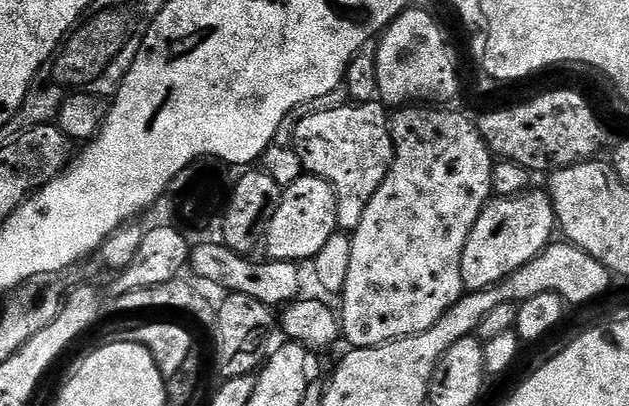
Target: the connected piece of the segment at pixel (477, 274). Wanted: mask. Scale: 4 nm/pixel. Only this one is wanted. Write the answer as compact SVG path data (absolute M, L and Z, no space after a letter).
M524 190L518 195L492 198L477 217L477 225L473 225L473 233L469 233L469 241L465 241L461 257L461 277L467 291L480 291L497 285L502 279L521 269L521 265L529 265L529 261L533 261L533 257L540 255L553 241L554 235L551 234L556 234L557 220L551 196L546 190L531 190Z

